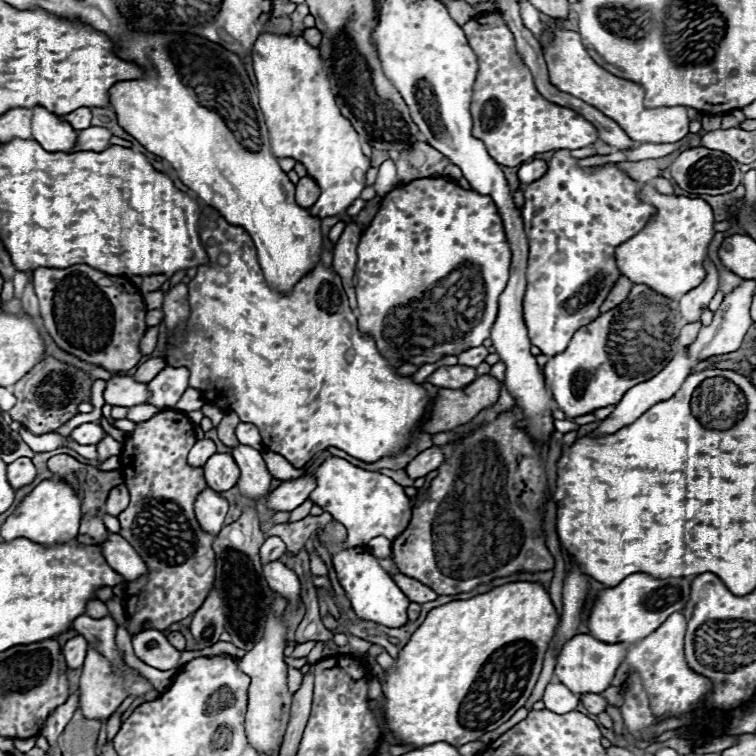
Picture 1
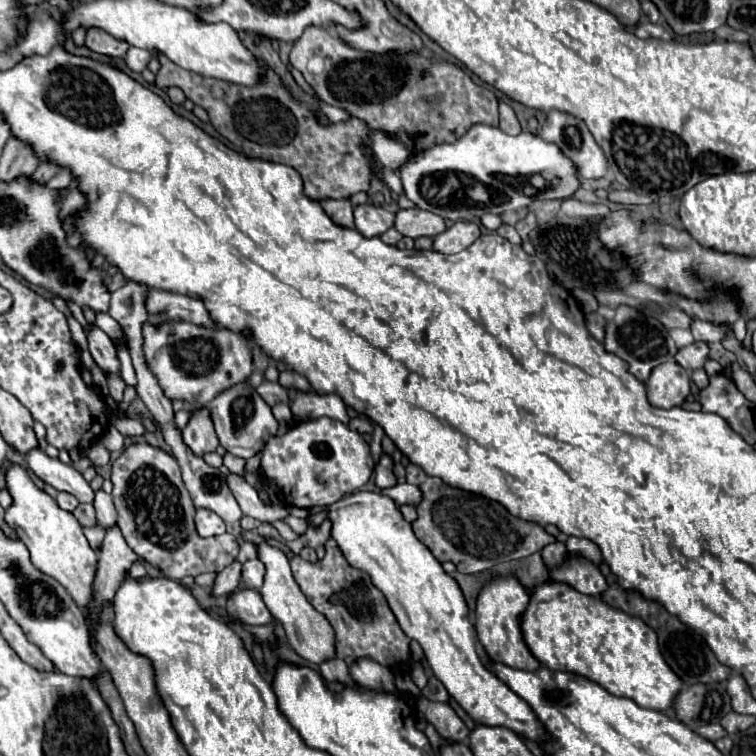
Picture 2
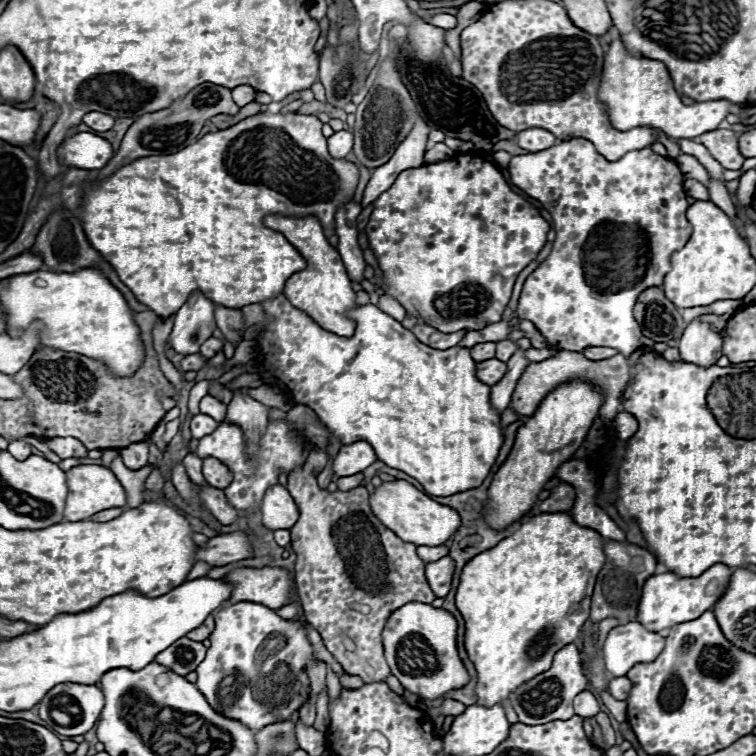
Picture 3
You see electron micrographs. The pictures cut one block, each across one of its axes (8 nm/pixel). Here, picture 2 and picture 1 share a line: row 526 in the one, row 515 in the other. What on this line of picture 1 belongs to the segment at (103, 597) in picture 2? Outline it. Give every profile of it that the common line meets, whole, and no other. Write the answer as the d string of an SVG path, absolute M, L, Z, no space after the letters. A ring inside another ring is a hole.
M120 484L120 486L114 486L110 490L110 496L108 496L108 500L106 500L102 510L104 510L104 514L118 516L126 506L128 506L128 490L126 490L124 484Z

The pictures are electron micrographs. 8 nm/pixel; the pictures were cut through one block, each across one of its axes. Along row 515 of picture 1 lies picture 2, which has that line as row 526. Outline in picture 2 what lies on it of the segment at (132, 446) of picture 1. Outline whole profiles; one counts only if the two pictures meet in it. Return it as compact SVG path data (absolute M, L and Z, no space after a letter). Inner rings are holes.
M134 444L122 452L122 456L112 464L112 498L118 510L118 526L126 538L126 544L136 552L138 558L150 562L158 568L166 578L182 580L184 576L198 576L202 572L222 572L222 568L230 566L238 554L238 540L232 534L214 536L202 540L194 528L194 504L186 486L182 484L180 466L176 458L166 454L160 448L150 444Z

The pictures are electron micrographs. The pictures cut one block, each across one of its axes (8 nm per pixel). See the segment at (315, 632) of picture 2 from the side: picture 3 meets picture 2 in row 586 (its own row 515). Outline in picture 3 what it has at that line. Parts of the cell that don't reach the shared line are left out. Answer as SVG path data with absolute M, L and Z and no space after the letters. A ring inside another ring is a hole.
M280 484L268 488L262 502L262 524L268 530L290 530L298 522L298 506Z

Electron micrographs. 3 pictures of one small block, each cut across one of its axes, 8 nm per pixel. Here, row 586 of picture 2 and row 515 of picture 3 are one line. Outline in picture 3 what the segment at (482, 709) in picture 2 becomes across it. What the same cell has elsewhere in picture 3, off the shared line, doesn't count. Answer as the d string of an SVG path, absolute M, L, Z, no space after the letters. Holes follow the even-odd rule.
M406 480L382 482L376 488L376 494L370 496L370 506L384 526L388 526L404 542L412 542L416 546L442 546L458 532L462 524L454 508L434 502L432 498L428 498L424 492L420 492L416 486L408 484Z

